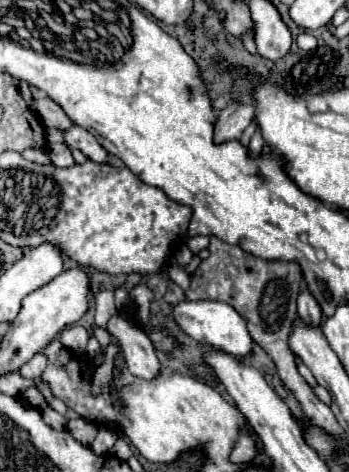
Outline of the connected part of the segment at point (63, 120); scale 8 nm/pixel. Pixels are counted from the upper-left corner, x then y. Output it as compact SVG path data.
M36 98L32 104L30 104L30 110L36 112L40 116L40 120L44 122L46 128L58 128L58 130L68 130L72 126L70 118L64 114L64 110L50 102L50 98Z

